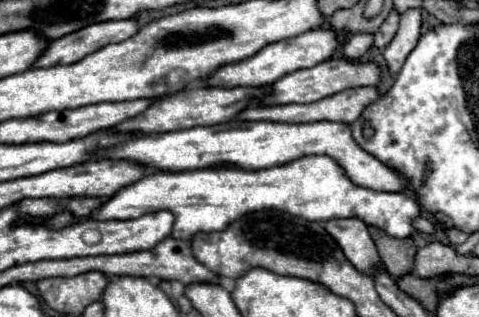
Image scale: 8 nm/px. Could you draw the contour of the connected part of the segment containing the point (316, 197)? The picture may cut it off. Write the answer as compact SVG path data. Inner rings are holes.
M306 155L288 165L248 171L240 167L210 167L210 169L196 169L196 171L180 171L180 173L150 173L148 177L120 189L112 199L108 199L98 211L94 211L96 219L136 219L146 213L154 213L158 209L168 209L176 215L174 223L174 237L176 239L190 239L198 231L222 231L234 219L250 211L262 209L280 209L294 217L304 217L308 221L328 221L338 217L358 217L366 225L374 225L386 231L392 237L410 237L414 233L414 219L420 217L420 205L416 199L404 193L382 193L372 191L360 185L354 185L346 171L326 155Z

